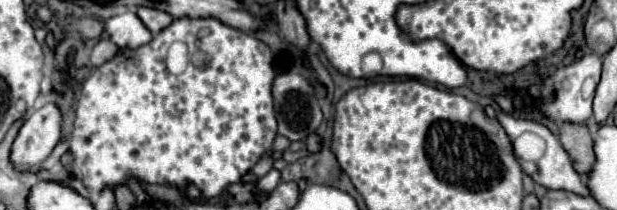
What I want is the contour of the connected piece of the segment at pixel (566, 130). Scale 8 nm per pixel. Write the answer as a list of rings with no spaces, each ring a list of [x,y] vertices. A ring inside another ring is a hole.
[[[563,122],[561,128],[561,144],[569,152],[573,166],[579,174],[589,174],[591,166],[595,166],[595,152],[593,152],[593,138],[585,124],[571,124]]]

